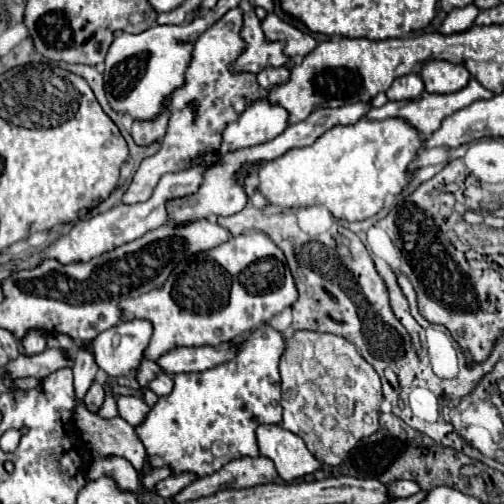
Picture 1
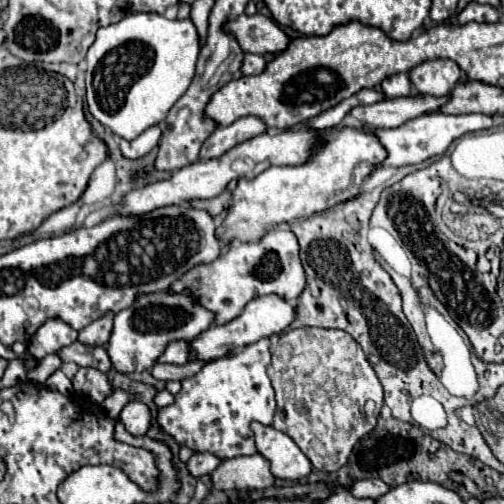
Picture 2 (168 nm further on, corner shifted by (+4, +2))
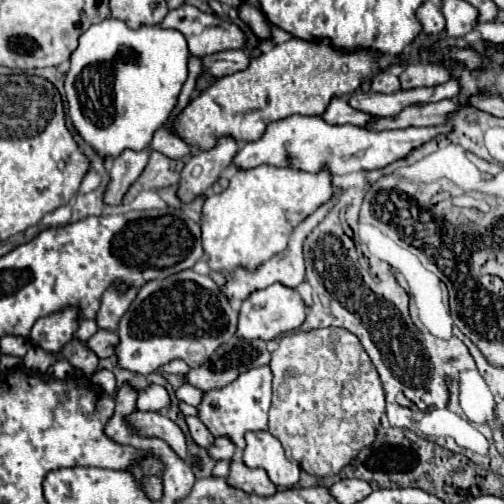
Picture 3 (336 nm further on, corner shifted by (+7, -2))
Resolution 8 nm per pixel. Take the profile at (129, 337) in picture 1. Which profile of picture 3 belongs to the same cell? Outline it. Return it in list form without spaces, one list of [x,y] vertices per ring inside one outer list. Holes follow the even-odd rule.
[[[190,268],[168,278],[150,280],[140,288],[132,306],[120,320],[118,364],[132,372],[150,374],[178,358],[190,368],[196,368],[236,334],[236,326],[238,314],[210,276],[200,276]]]

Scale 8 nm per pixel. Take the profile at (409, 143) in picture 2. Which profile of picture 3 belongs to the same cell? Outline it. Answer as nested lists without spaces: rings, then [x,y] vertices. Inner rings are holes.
[[[288,116],[284,122],[272,122],[260,140],[244,144],[236,158],[234,166],[250,170],[258,164],[270,166],[292,166],[310,174],[318,174],[322,168],[328,170],[332,176],[342,176],[348,172],[360,170],[374,170],[382,168],[398,158],[404,158],[410,150],[418,148],[420,144],[428,142],[438,134],[448,134],[450,126],[440,128],[406,128],[406,130],[366,130],[360,126],[328,126],[320,116],[304,118],[304,116]]]

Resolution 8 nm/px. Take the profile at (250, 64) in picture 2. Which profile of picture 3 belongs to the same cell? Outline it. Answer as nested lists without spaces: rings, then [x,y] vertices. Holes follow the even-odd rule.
[[[226,50],[216,52],[202,58],[202,68],[214,78],[222,78],[226,74],[234,74],[236,70],[244,70],[248,66],[250,58],[244,50]]]

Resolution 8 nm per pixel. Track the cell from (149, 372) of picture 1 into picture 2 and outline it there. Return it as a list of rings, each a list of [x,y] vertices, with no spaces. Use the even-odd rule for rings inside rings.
[[[197,360],[195,362],[187,362],[183,366],[177,366],[177,364],[155,364],[151,368],[151,374],[157,380],[183,380],[183,378],[189,378],[191,374],[197,374],[203,364],[205,362],[197,362]]]

